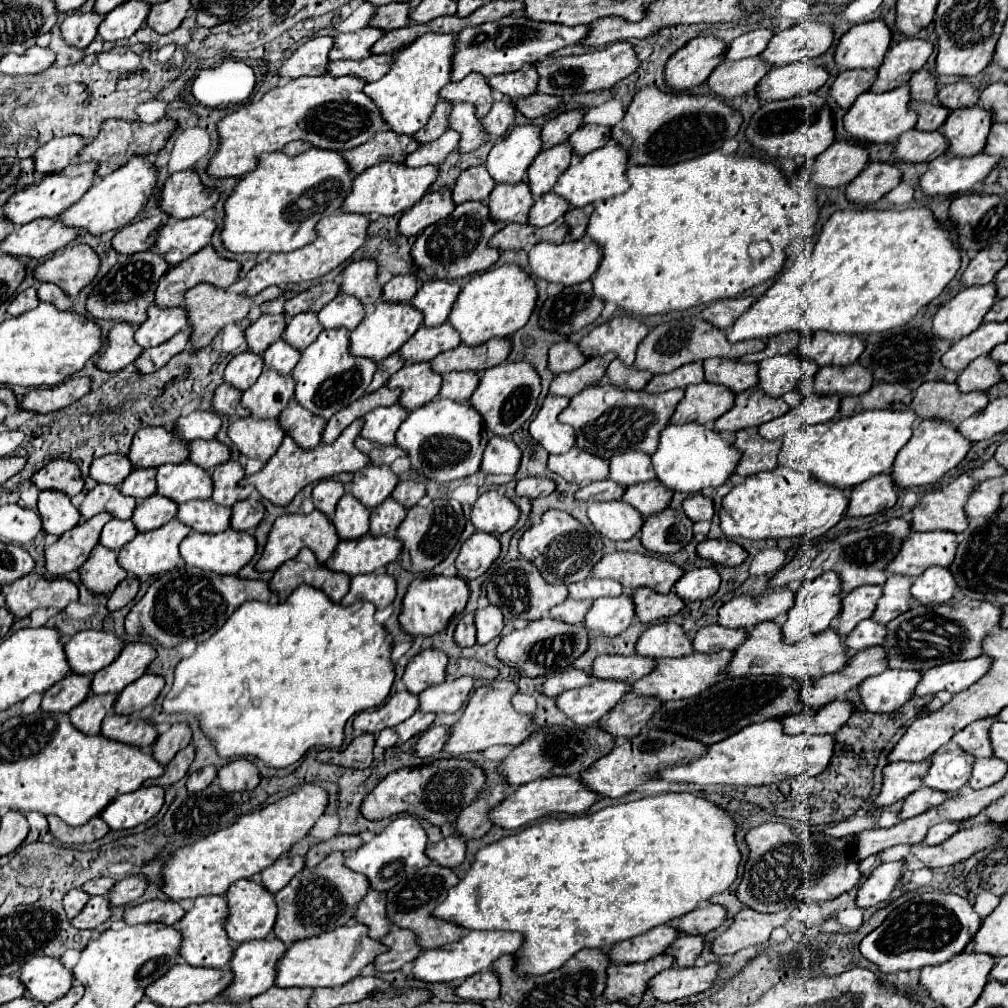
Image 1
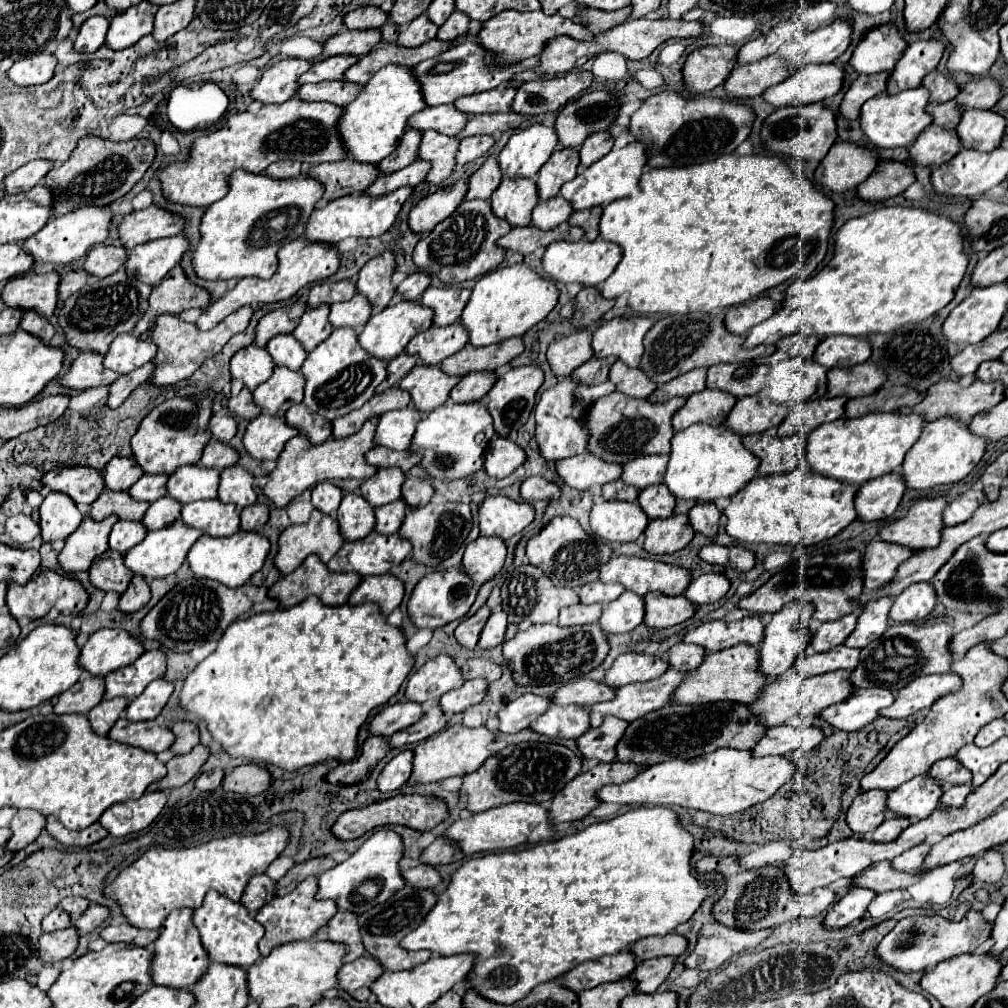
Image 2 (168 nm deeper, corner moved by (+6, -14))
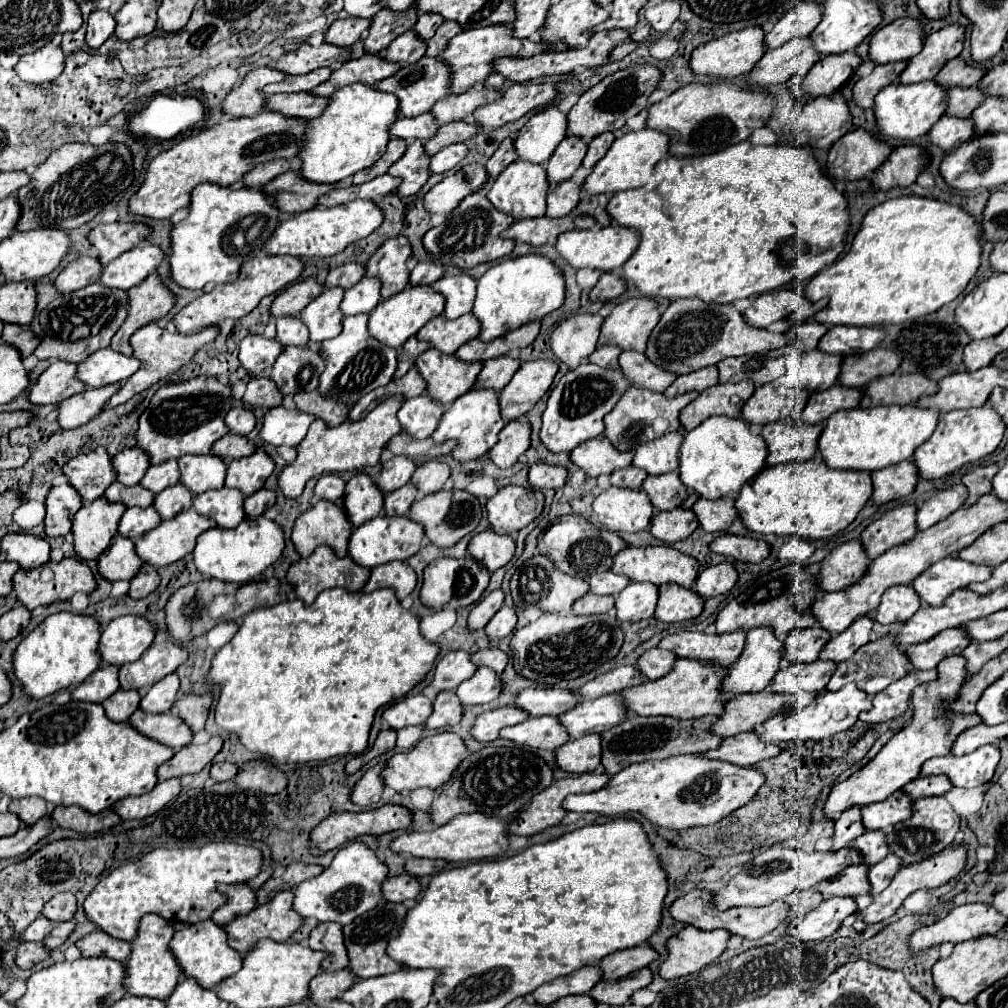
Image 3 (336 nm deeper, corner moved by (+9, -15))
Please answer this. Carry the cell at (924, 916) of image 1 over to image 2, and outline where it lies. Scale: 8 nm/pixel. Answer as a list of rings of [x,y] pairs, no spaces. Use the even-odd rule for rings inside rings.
[[[969,910],[961,922],[949,922],[941,916],[913,916],[903,918],[879,944],[877,954],[893,968],[903,972],[917,972],[917,970],[931,970],[939,962],[955,958],[965,952],[973,952],[991,936],[993,924],[987,922],[981,912]]]

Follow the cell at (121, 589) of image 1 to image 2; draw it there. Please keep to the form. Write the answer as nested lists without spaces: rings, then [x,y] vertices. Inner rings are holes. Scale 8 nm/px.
[[[133,576],[129,588],[121,594],[121,600],[119,600],[119,610],[123,612],[135,612],[139,610],[141,606],[145,606],[151,598],[151,590],[149,590],[149,584],[145,578],[139,578],[139,576]]]

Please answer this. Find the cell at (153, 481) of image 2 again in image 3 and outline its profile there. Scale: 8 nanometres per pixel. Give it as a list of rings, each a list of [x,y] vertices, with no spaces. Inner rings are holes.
[[[172,459],[172,463],[160,463],[156,467],[148,467],[146,475],[142,477],[140,481],[140,487],[152,491],[154,495],[164,491],[166,487],[172,487],[172,477],[174,477],[174,483],[178,483],[178,467],[176,467],[176,459]]]

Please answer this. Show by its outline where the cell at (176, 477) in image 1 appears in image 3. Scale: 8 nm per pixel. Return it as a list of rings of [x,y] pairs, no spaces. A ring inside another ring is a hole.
[[[184,455],[178,459],[180,485],[192,495],[220,489],[226,477],[226,465],[216,455]]]

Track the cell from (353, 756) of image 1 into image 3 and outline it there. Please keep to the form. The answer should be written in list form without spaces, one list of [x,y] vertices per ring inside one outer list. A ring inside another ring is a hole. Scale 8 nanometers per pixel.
[[[392,729],[380,731],[378,737],[376,737],[376,741],[374,741],[374,745],[372,745],[372,749],[368,749],[366,753],[362,753],[362,755],[358,755],[358,757],[352,759],[356,763],[356,767],[352,767],[350,771],[358,771],[362,765],[366,765],[368,761],[372,761],[374,757],[380,757],[380,755],[388,753],[394,747],[394,743],[396,743],[396,731],[392,731]]]

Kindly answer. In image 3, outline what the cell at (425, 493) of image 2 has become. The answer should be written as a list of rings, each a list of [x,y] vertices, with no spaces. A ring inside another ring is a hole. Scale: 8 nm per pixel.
[[[430,461],[420,465],[414,475],[412,475],[412,485],[422,493],[422,495],[430,495],[434,491],[440,491],[442,485],[446,483],[446,479],[450,477],[450,467],[438,461]]]

